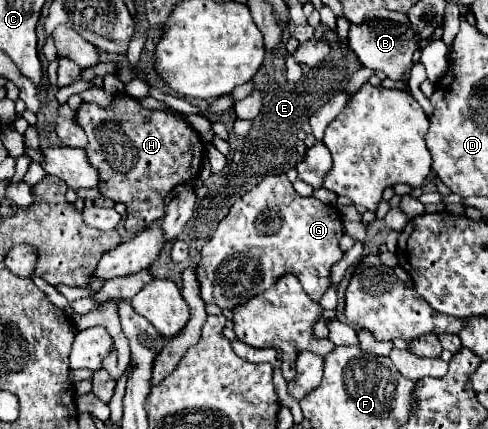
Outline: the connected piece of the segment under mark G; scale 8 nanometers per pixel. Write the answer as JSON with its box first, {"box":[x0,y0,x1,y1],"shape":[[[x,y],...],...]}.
{"box":[197,174,343,310],"shape":[[[285,174],[267,176],[255,188],[243,192],[237,202],[231,206],[229,214],[219,222],[217,232],[201,250],[201,262],[197,266],[199,294],[205,304],[217,304],[221,310],[233,310],[235,306],[247,302],[251,296],[257,296],[269,290],[275,280],[287,272],[295,274],[303,290],[319,302],[323,292],[329,288],[329,270],[335,262],[341,260],[343,252],[339,250],[339,238],[343,236],[341,214],[317,198],[303,198],[295,192]]]}

